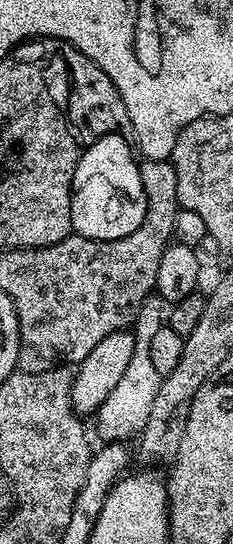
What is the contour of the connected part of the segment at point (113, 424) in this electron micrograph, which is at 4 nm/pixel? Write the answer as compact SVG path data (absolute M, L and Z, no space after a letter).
M154 293L148 295L141 303L141 308L137 310L137 317L132 324L131 330L135 336L135 353L131 356L131 362L127 365L127 370L123 372L123 378L115 384L115 389L111 389L111 394L107 396L107 401L98 409L95 422L97 422L97 435L109 445L121 445L136 436L147 425L147 416L151 414L151 404L154 403L156 395L159 394L159 385L163 378L155 370L155 365L151 365L151 337L159 333L163 325L163 312L167 304L160 295Z

